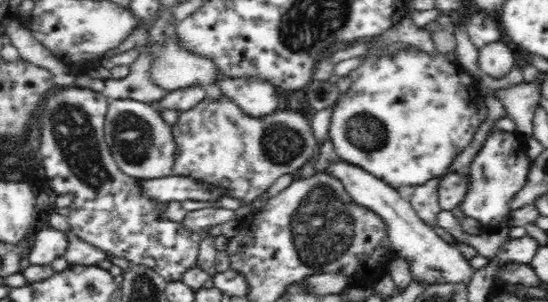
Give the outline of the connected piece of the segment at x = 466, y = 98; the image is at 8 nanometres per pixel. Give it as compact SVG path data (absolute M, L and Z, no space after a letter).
M411 47L363 62L350 73L352 95L342 99L332 111L328 139L334 143L338 159L364 169L395 188L400 185L416 187L444 175L457 155L471 145L481 125L476 79L466 71L460 73L456 65L458 62L450 62L444 54L432 56Z

